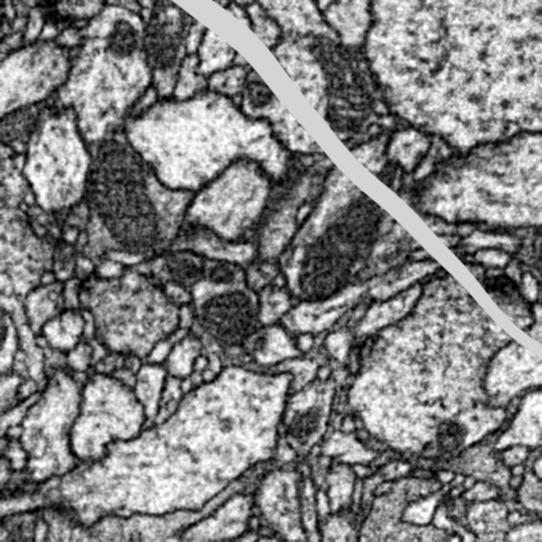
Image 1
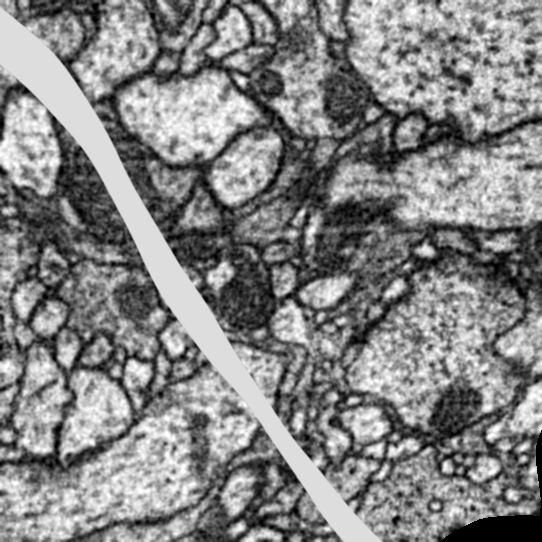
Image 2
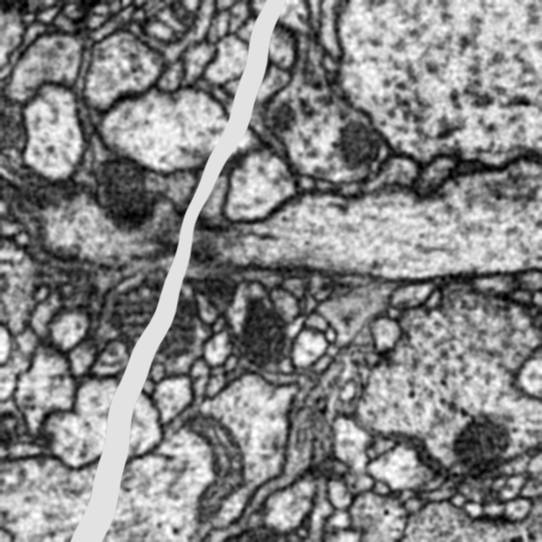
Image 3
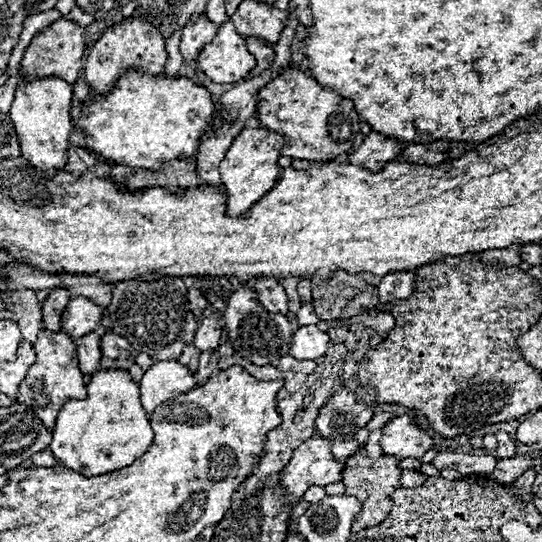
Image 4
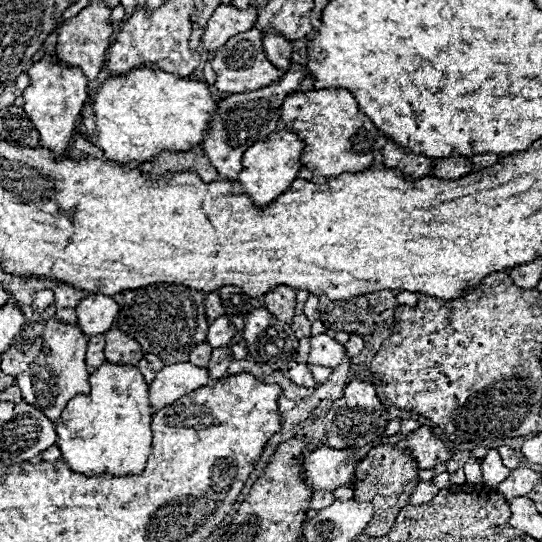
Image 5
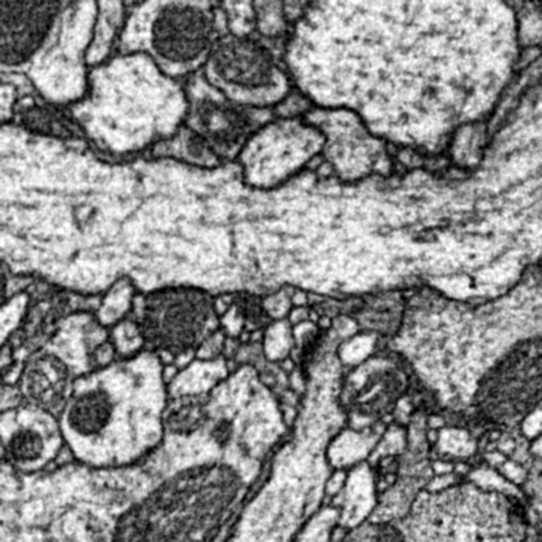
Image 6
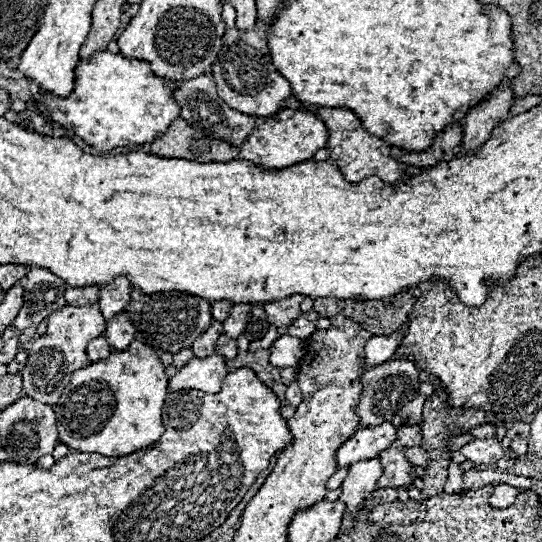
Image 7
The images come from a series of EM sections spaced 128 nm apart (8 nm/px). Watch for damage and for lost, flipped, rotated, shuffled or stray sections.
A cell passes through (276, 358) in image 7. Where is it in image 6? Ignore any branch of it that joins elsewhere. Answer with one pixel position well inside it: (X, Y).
(278, 342)

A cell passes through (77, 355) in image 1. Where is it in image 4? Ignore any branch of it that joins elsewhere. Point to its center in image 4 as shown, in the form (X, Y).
(89, 348)

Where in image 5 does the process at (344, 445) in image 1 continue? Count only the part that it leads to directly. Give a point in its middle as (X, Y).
(428, 451)

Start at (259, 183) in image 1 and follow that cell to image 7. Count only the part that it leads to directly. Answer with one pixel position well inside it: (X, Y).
(291, 136)

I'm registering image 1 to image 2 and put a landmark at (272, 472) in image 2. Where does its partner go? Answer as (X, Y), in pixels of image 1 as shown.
(285, 484)

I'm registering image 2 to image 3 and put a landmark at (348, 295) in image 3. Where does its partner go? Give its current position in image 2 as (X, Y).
(344, 261)

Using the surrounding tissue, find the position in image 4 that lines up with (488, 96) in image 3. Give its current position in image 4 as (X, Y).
(464, 74)

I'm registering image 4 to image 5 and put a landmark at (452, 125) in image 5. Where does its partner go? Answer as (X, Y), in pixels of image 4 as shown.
(435, 110)

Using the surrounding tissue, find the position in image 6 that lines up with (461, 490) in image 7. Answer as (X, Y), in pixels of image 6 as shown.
(450, 485)

